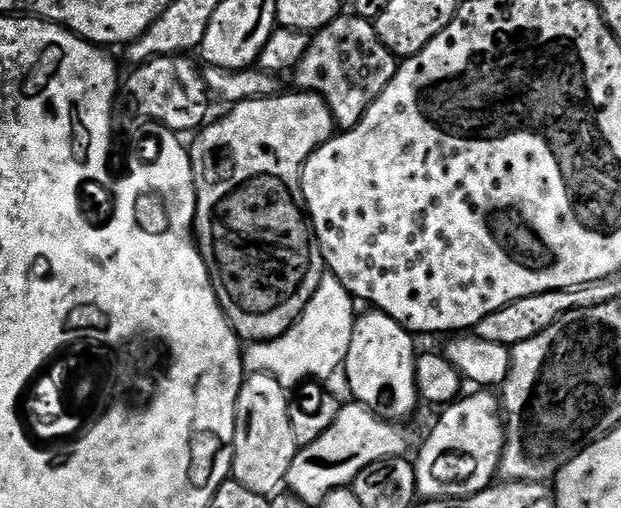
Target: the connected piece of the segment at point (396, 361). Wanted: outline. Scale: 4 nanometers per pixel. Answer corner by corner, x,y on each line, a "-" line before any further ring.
366,310
354,321
352,346
344,365
346,380
355,401
375,412
384,420
406,422
420,404
416,366
419,353
414,352
415,337
404,326
400,326
391,316
377,310

